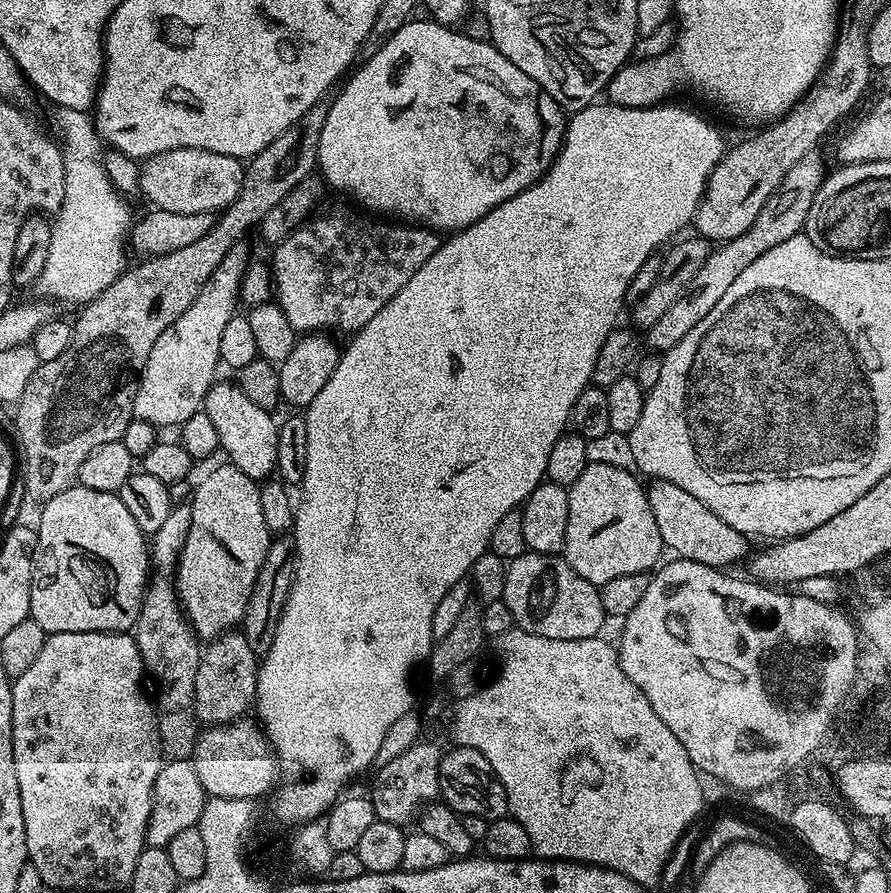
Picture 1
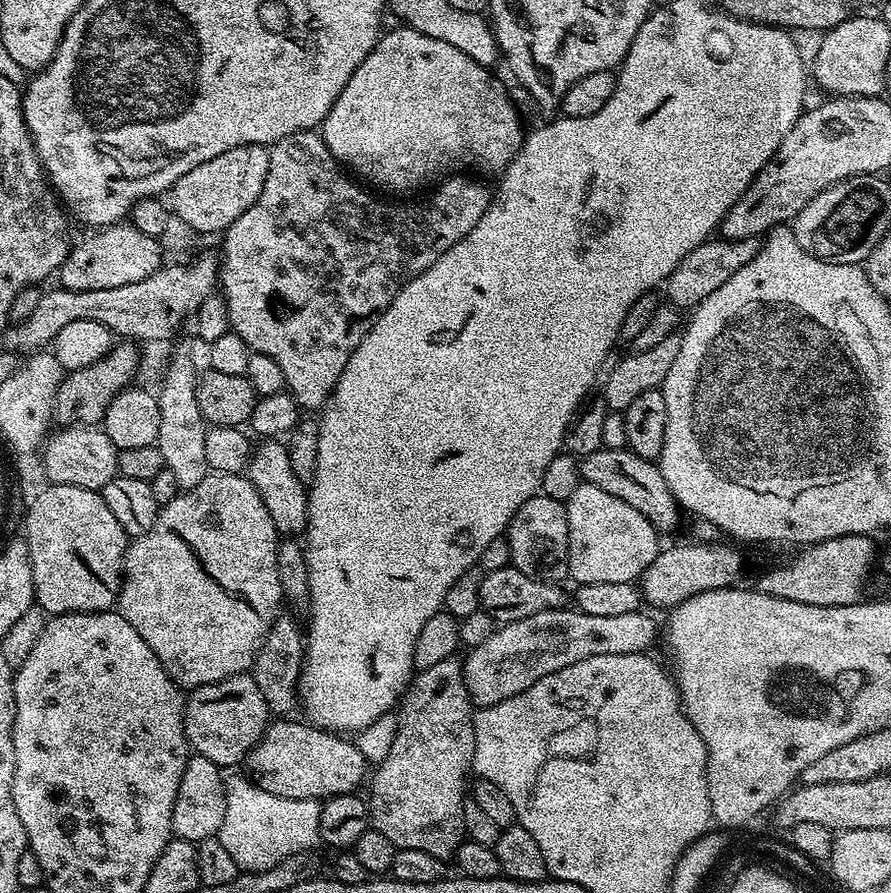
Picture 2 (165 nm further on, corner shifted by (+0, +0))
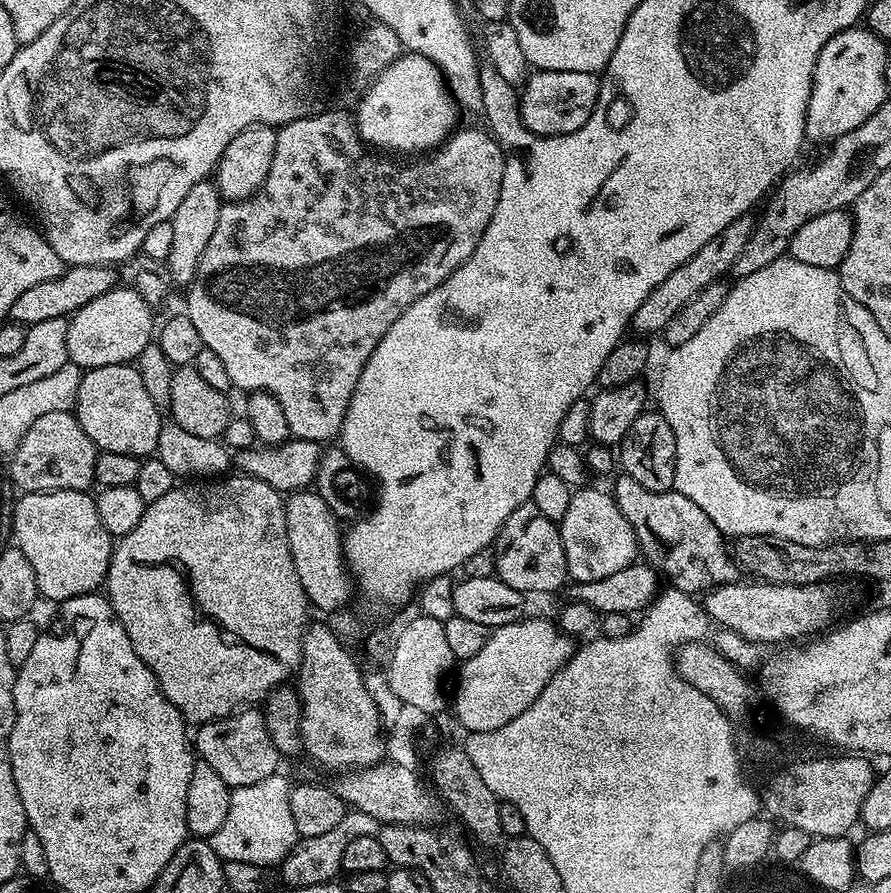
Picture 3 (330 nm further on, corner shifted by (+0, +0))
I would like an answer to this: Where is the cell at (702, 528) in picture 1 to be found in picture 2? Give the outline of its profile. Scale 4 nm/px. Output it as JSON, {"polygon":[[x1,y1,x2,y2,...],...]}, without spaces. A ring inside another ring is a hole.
{"polygon":[[603,447,583,457,580,460,580,478,583,483,598,486,598,490,606,490,606,494,614,494,614,498,622,498,622,502,634,506,634,510,649,520,657,533,672,532,680,524,680,503,674,498,670,486,666,486,659,463,646,460,627,448]]}

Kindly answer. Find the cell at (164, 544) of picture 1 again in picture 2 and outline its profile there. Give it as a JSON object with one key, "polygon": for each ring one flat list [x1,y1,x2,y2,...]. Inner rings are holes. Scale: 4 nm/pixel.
{"polygon":[[180,348,168,360,168,373,165,374,164,385,156,396,160,417,155,445,162,452,165,467,173,471,181,491,198,486,210,471,206,462,206,434,209,425,198,406,197,379,198,367,196,368,196,360,192,357,191,350]]}

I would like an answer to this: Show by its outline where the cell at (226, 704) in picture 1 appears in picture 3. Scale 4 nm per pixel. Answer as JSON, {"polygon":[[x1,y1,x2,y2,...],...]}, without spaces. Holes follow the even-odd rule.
{"polygon":[[244,706,231,716,199,725,195,732,195,755,203,763,214,766,218,778,222,778,222,782,226,782,229,789,254,786,254,782,262,782,262,778,277,775,279,768,276,767,282,763,282,757,274,742,270,742,263,711,252,706]]}

